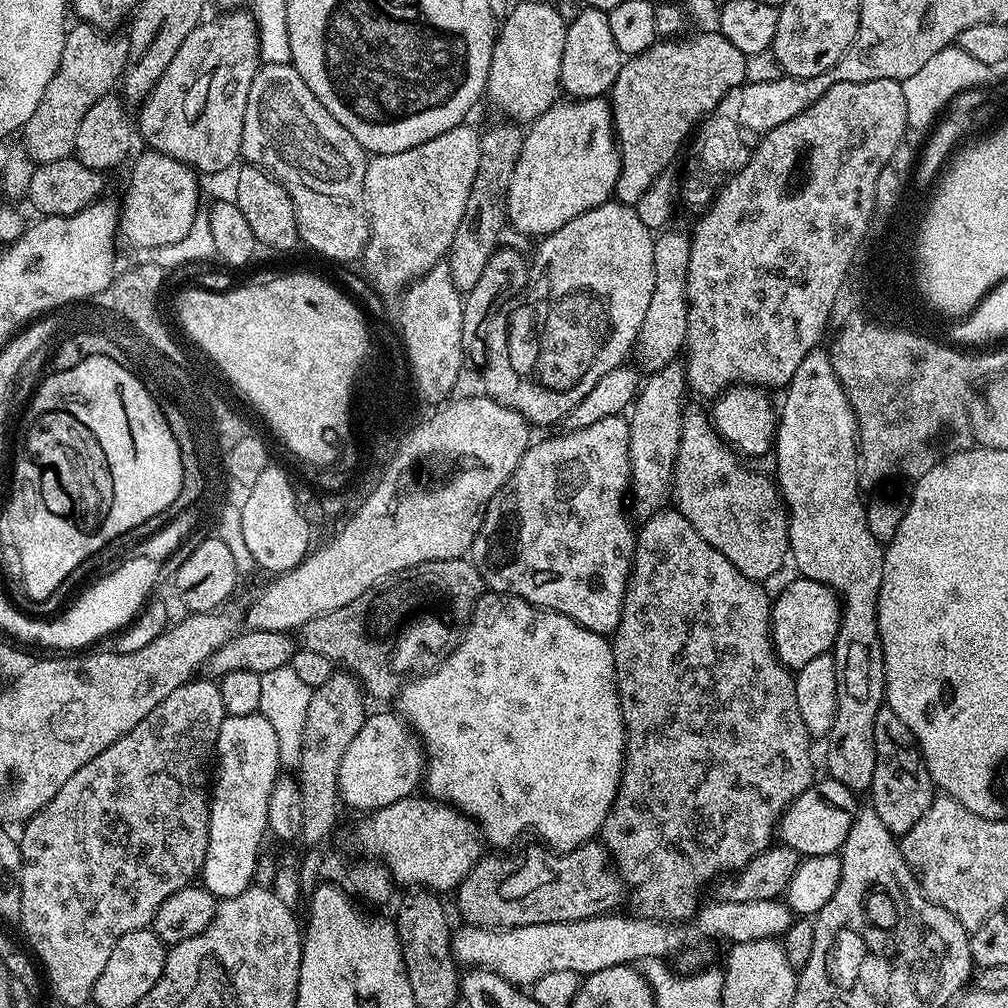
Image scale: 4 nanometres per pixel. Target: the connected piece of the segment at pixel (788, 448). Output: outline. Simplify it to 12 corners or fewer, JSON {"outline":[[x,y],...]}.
{"outline":[[817,346],[783,389],[788,551],[842,598],[828,772],[872,787],[884,548],[856,415]]}

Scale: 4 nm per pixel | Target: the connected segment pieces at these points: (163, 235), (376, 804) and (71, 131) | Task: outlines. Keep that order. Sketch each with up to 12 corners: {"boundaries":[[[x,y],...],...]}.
{"boundaries":[[[168,154],[131,161],[119,239],[178,242],[201,207],[197,173]],[[395,711],[365,715],[341,801],[371,814],[413,795],[424,745]],[[76,22],[24,123],[36,164],[69,159],[86,110],[121,83],[127,35]]]}

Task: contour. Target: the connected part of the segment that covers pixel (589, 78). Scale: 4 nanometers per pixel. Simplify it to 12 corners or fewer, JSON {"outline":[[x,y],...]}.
{"outline":[[608,13],[567,21],[560,86],[589,100],[611,93],[626,57]]}

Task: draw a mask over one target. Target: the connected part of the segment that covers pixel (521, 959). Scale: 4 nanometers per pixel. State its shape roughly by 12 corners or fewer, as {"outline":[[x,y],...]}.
{"outline":[[783,899],[705,903],[687,922],[605,914],[457,927],[452,955],[517,986],[669,958],[695,940],[783,937]]}

